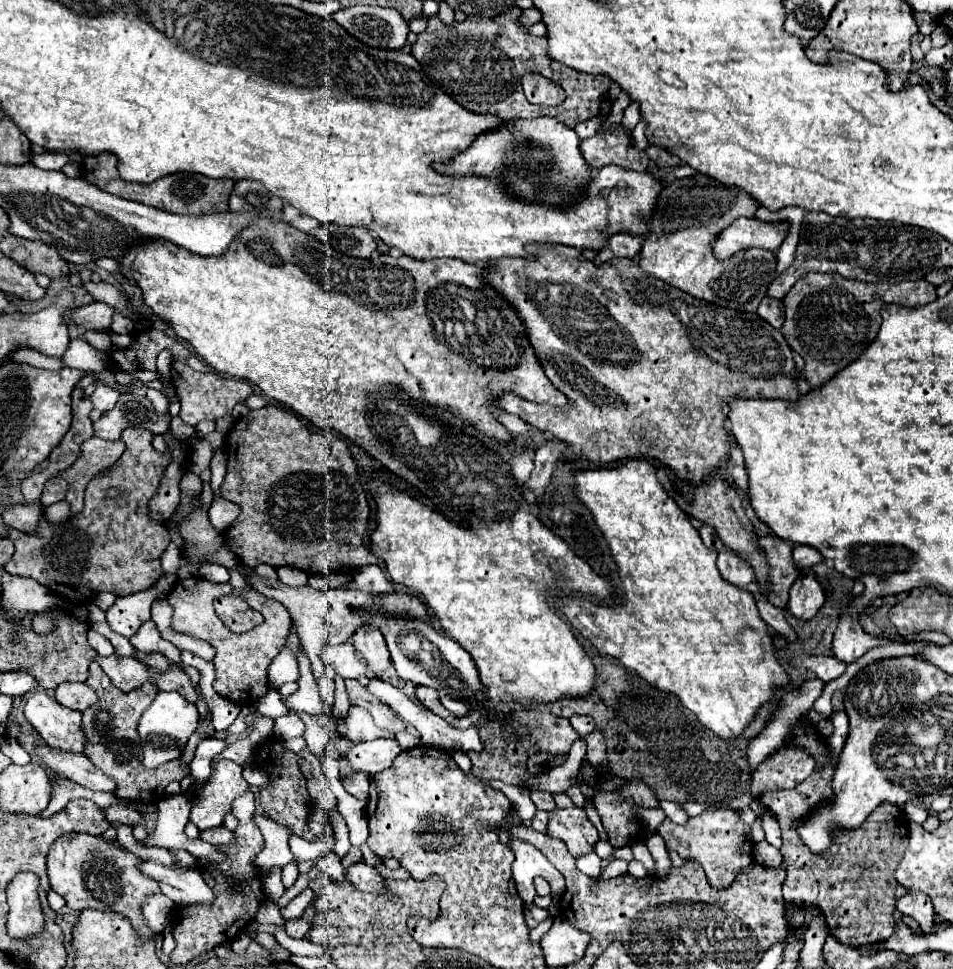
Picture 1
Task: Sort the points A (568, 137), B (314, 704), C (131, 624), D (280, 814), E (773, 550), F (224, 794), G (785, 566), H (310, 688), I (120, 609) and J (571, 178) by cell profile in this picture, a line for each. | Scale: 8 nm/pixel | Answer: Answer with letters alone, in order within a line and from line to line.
A J
B H
C I
D
E G
F

